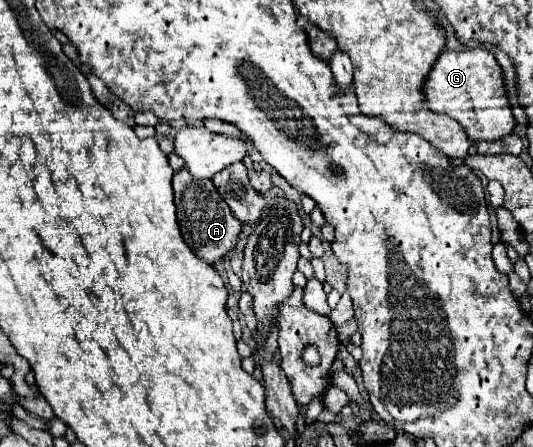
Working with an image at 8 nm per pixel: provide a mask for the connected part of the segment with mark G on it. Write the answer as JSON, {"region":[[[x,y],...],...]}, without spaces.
{"region":[[[467,48],[461,52],[443,52],[433,66],[425,86],[425,106],[437,114],[455,118],[467,132],[469,140],[501,140],[515,128],[509,96],[505,90],[503,70],[487,48]]]}

